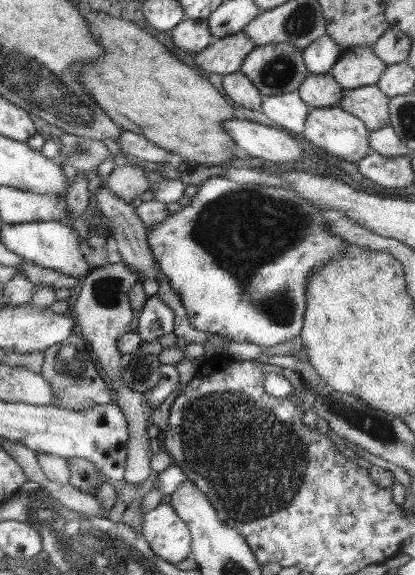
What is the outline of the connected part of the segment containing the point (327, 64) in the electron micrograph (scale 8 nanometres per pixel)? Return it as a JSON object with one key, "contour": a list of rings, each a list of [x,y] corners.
{"contour":[[[326,34],[312,41],[302,50],[302,58],[309,74],[328,74],[341,56],[340,47]]]}

